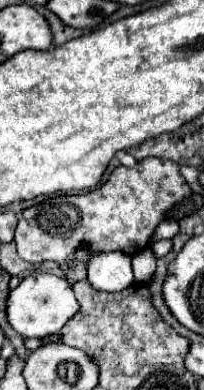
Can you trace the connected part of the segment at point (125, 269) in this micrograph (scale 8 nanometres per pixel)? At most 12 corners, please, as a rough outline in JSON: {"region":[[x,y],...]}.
{"region":[[123,252],[101,253],[88,264],[98,291],[120,292],[136,283]]}

